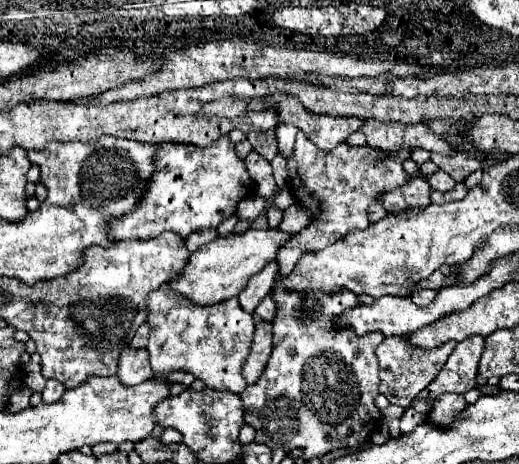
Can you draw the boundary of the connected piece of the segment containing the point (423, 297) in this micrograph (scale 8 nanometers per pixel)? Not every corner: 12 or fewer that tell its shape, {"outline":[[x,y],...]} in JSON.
{"outline":[[420,289],[410,295],[416,305],[428,305],[436,297],[432,289]]}

